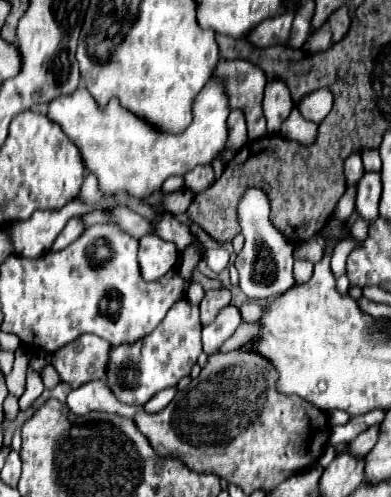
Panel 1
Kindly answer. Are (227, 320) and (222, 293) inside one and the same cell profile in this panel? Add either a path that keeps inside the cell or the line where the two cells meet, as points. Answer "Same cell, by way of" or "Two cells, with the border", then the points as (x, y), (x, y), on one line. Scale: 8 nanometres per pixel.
Two cells, with the border (202, 325), (210, 324), (225, 309), (225, 306), (229, 306), (229, 304), (231, 303)

